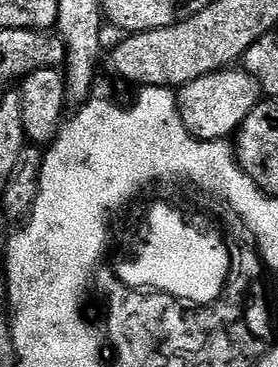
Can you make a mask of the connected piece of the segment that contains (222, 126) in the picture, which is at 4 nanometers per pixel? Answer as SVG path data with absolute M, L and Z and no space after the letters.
M224 70L205 74L184 88L178 89L177 107L183 119L183 125L198 140L221 140L238 133L245 118L261 102L261 89L245 70Z

